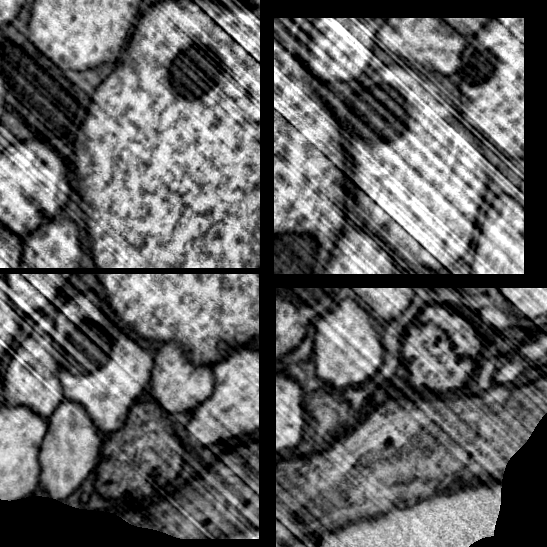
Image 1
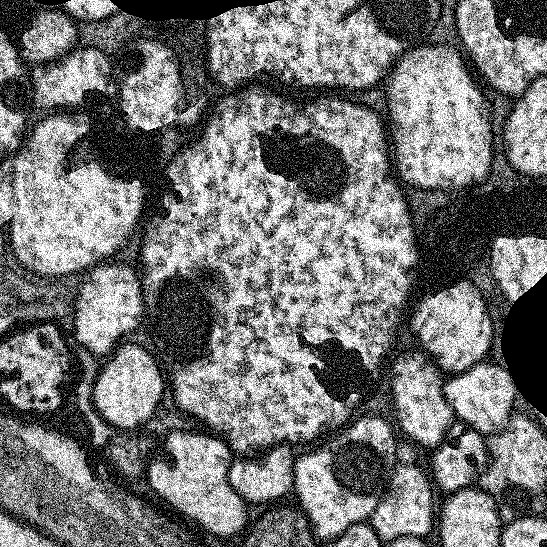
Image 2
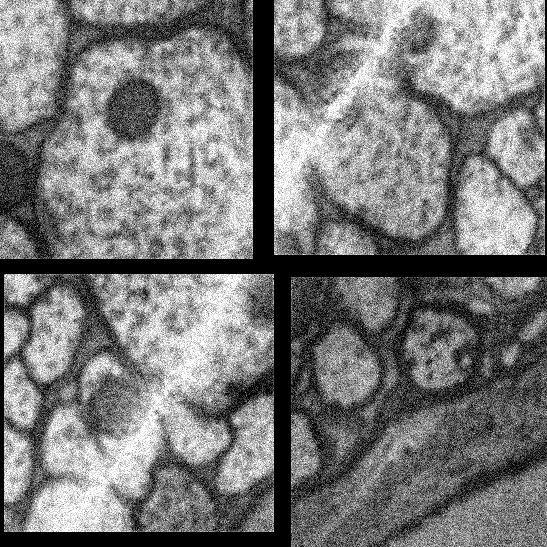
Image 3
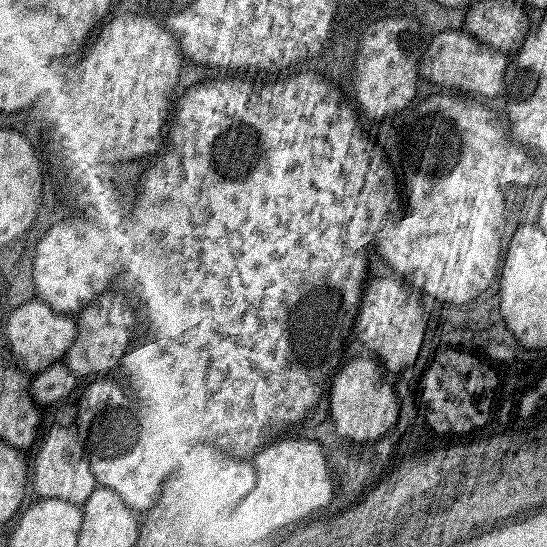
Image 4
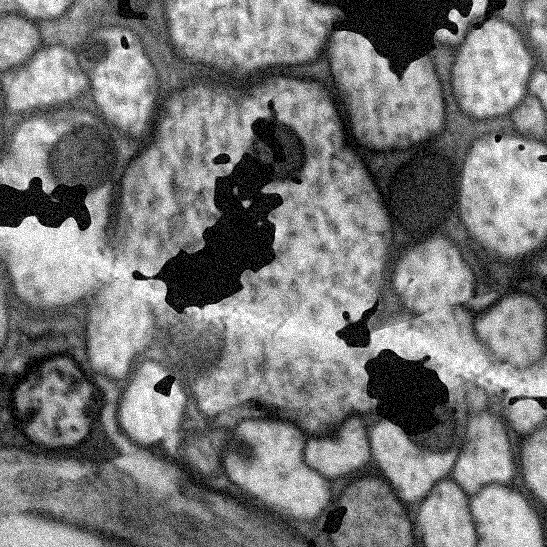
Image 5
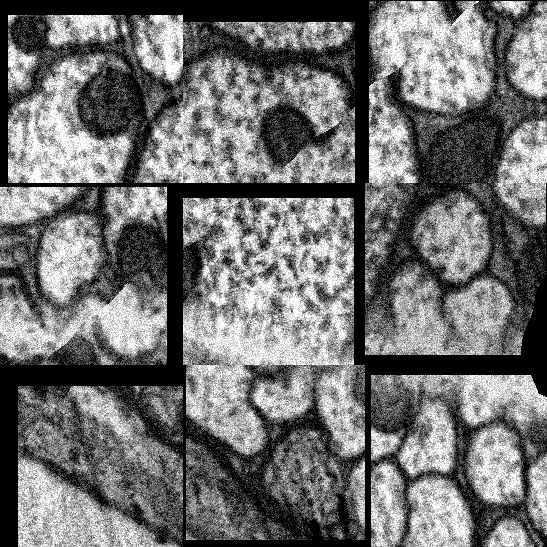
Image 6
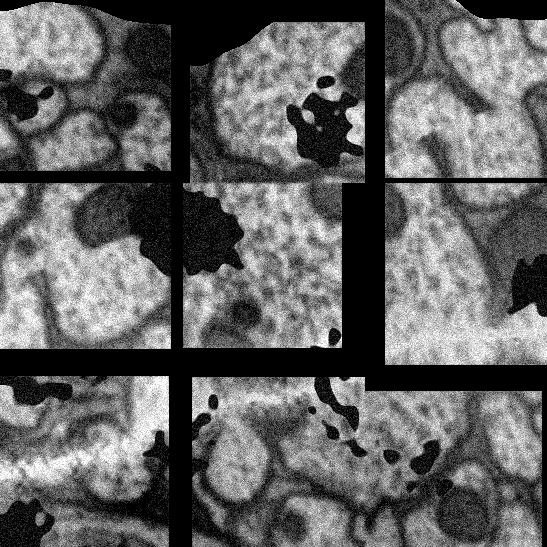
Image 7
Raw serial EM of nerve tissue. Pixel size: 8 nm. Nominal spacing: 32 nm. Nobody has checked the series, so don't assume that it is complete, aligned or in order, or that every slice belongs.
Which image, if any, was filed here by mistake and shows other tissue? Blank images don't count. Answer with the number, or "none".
none

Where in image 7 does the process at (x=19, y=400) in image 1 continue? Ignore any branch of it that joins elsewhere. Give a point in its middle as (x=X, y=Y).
(x=519, y=543)

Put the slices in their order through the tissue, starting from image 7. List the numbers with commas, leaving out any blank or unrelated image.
7, 5, 2, 6, 4, 3, 1

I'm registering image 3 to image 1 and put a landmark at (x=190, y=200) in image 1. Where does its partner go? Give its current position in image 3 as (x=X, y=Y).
(x=157, y=234)

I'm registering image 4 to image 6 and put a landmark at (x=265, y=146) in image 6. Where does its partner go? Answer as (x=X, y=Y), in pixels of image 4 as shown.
(x=257, y=166)

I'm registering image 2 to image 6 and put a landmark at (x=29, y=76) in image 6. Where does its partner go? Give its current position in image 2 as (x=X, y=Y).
(x=17, y=135)

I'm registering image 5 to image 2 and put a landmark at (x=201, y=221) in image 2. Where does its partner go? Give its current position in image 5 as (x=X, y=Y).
(x=169, y=220)

